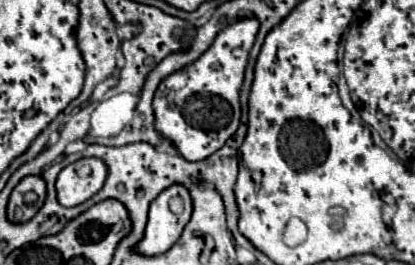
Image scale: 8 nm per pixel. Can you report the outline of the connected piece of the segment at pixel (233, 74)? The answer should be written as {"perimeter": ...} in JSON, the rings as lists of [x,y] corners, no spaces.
{"perimeter":[[[245,18],[221,30],[207,52],[189,66],[167,76],[155,92],[155,128],[169,138],[187,160],[205,160],[219,150],[237,130],[241,119],[239,101],[245,64],[259,30],[257,18]]]}

